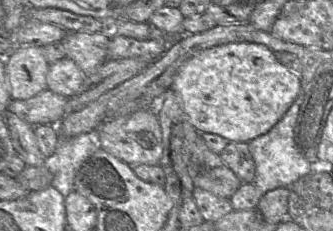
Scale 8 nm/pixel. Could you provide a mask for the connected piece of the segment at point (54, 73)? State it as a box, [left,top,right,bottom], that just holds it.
[47,57,84,98]

